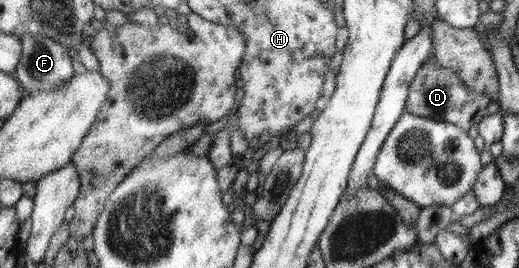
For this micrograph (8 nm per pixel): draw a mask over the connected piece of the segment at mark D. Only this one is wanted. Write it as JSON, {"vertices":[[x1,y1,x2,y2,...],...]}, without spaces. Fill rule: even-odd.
{"vertices":[[434,53,422,64,411,81,406,100,406,111,417,114,418,117,434,118,434,121,450,122,460,129,468,131,489,112,486,110,492,102,487,95,468,89,453,69,438,66]]}

